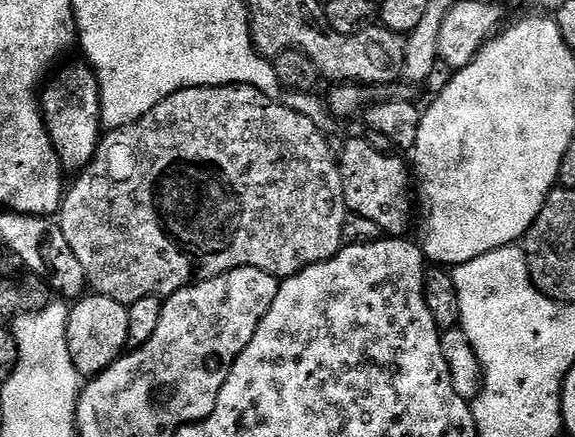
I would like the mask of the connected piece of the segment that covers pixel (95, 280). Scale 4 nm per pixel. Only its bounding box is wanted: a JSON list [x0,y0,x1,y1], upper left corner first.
[56,85,348,307]

